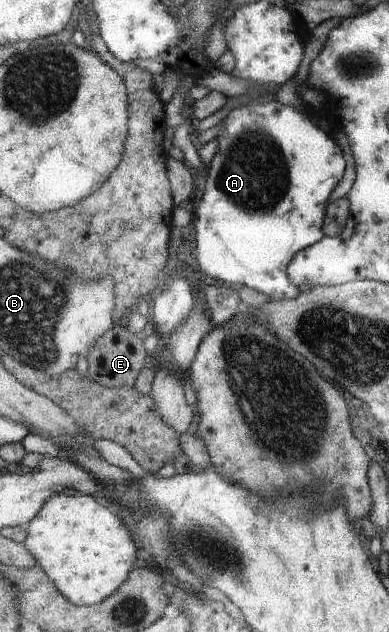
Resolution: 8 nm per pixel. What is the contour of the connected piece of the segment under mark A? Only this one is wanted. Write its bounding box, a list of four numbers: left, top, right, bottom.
[195,96,347,301]

